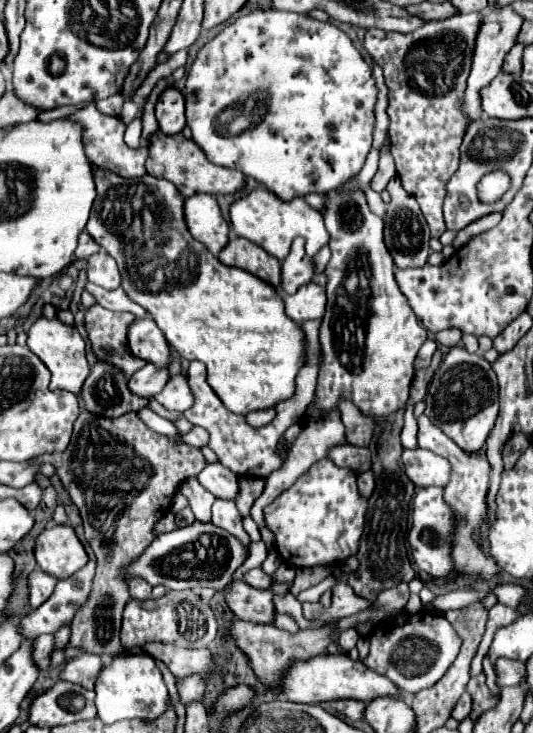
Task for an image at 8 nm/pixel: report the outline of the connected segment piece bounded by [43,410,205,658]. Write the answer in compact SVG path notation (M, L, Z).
M81 410L67 450L47 454L43 462L57 468L57 476L81 512L85 538L97 556L93 598L89 598L77 612L77 618L73 618L69 646L97 656L129 656L119 642L121 612L129 600L129 592L127 586L121 586L117 574L121 574L121 566L125 566L129 558L137 558L137 554L155 540L155 522L169 512L177 488L189 476L201 472L205 458L197 448L149 430L141 418L137 418L137 412L111 420L93 418L93 414Z

